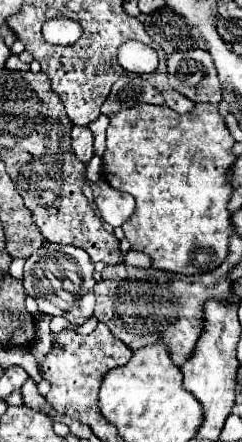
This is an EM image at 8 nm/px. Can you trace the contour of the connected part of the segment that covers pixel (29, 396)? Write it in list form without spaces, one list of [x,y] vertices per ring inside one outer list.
[[[26,380],[24,382],[24,386],[22,386],[22,396],[24,396],[24,406],[28,406],[28,408],[32,408],[32,410],[36,410],[36,412],[44,412],[44,414],[48,414],[50,418],[54,418],[58,412],[38,394],[38,390],[36,390],[36,382],[34,380]]]

